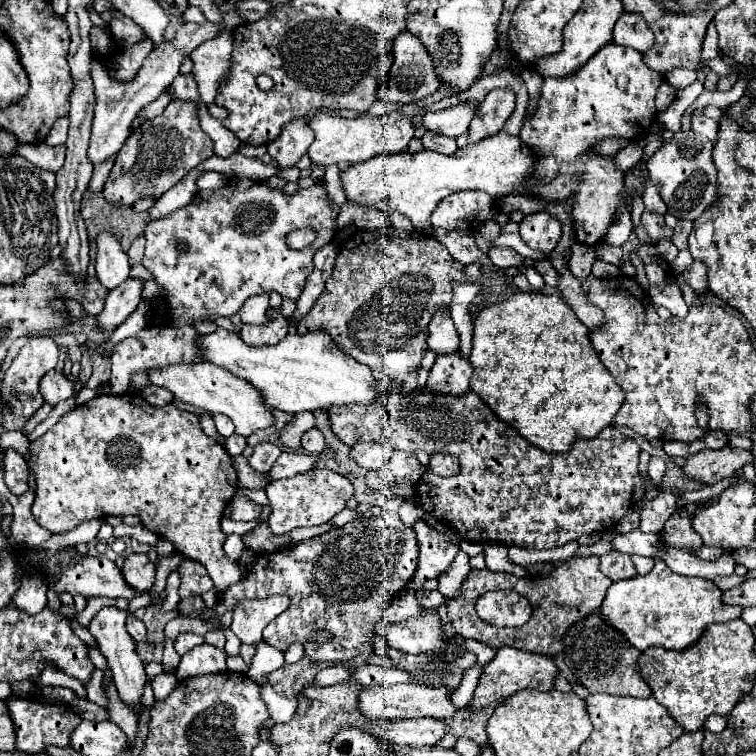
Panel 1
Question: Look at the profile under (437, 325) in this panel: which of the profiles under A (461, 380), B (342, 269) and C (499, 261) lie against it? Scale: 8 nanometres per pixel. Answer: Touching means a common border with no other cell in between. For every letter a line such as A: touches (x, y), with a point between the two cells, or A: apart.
A: touches (446, 354)
B: touches (428, 325)
C: apart

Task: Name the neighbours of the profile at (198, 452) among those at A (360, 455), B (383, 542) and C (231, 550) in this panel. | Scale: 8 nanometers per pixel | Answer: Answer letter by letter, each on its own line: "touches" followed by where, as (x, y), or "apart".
A: apart
B: touches (229, 587)
C: touches (225, 554)

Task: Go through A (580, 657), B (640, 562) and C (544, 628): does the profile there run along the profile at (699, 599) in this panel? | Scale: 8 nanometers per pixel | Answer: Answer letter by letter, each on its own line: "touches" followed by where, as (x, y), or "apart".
A: touches (618, 630)
B: touches (649, 570)
C: touches (605, 595)

